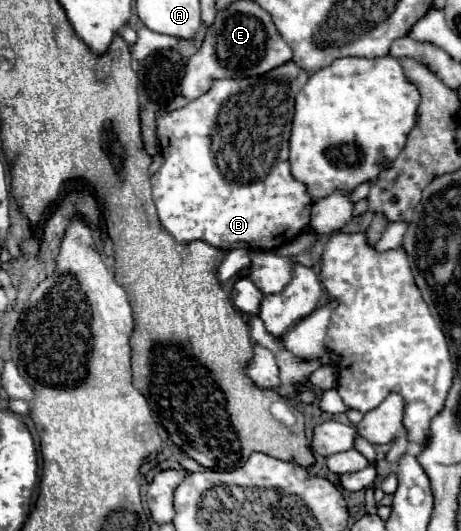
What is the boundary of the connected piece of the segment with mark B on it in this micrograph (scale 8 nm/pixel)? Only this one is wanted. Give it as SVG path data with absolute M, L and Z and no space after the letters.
M290 60L280 64L280 68L274 68L272 72L266 72L264 76L252 76L252 78L240 78L240 80L216 80L216 84L212 84L212 88L204 96L190 100L184 108L178 108L158 118L158 140L160 140L160 152L164 156L164 164L152 176L152 196L154 196L154 204L162 226L174 236L176 242L204 240L220 250L232 250L236 246L274 250L294 240L302 232L302 228L308 226L310 206L314 200L306 194L306 188L292 178L290 162L288 162L288 140L290 140L290 128L294 118L294 100L296 100L296 94L302 90L302 86L308 82L308 78L310 78L310 72L306 72L296 62Z

